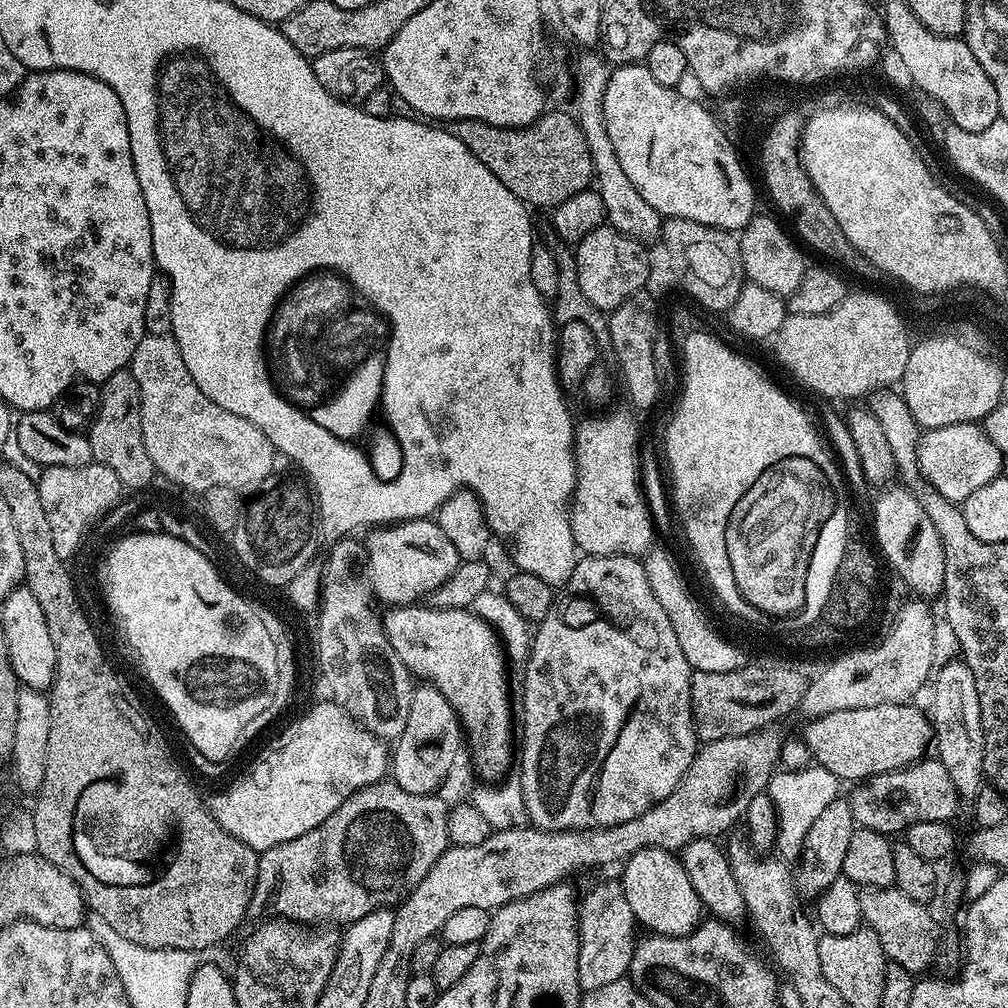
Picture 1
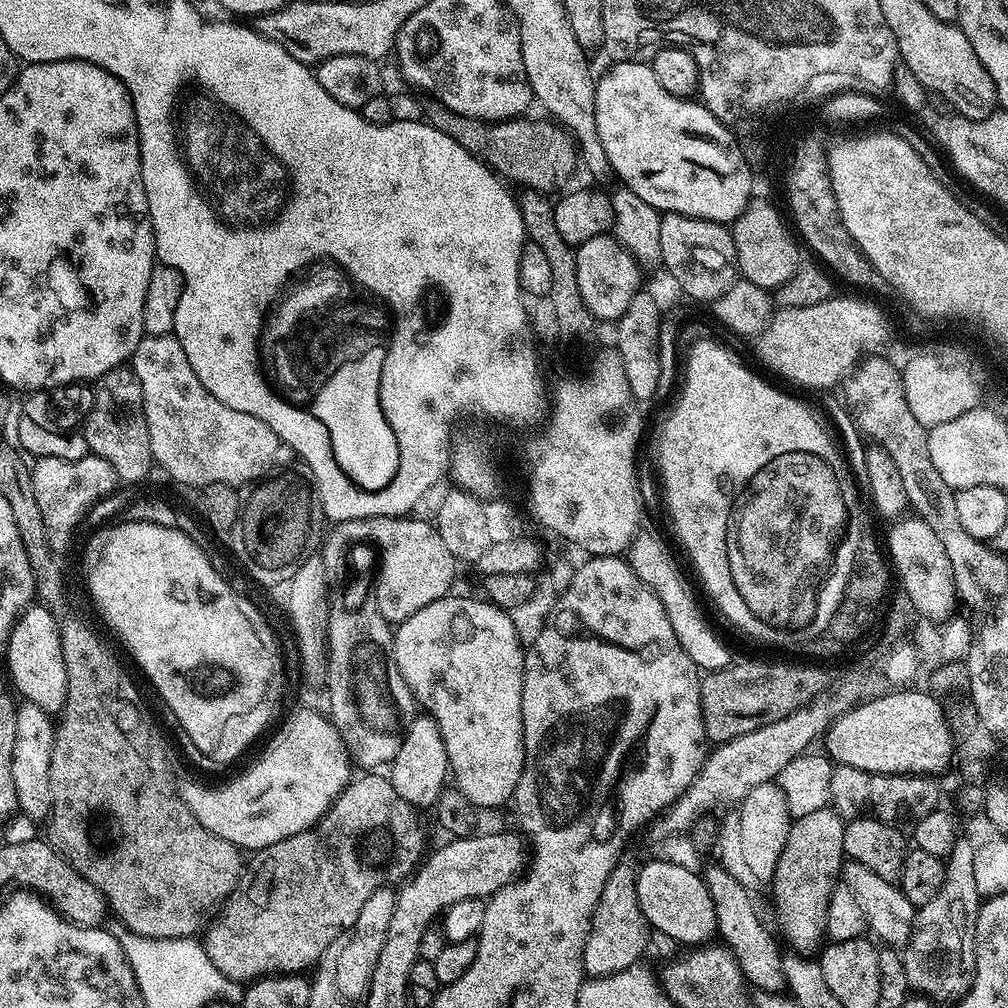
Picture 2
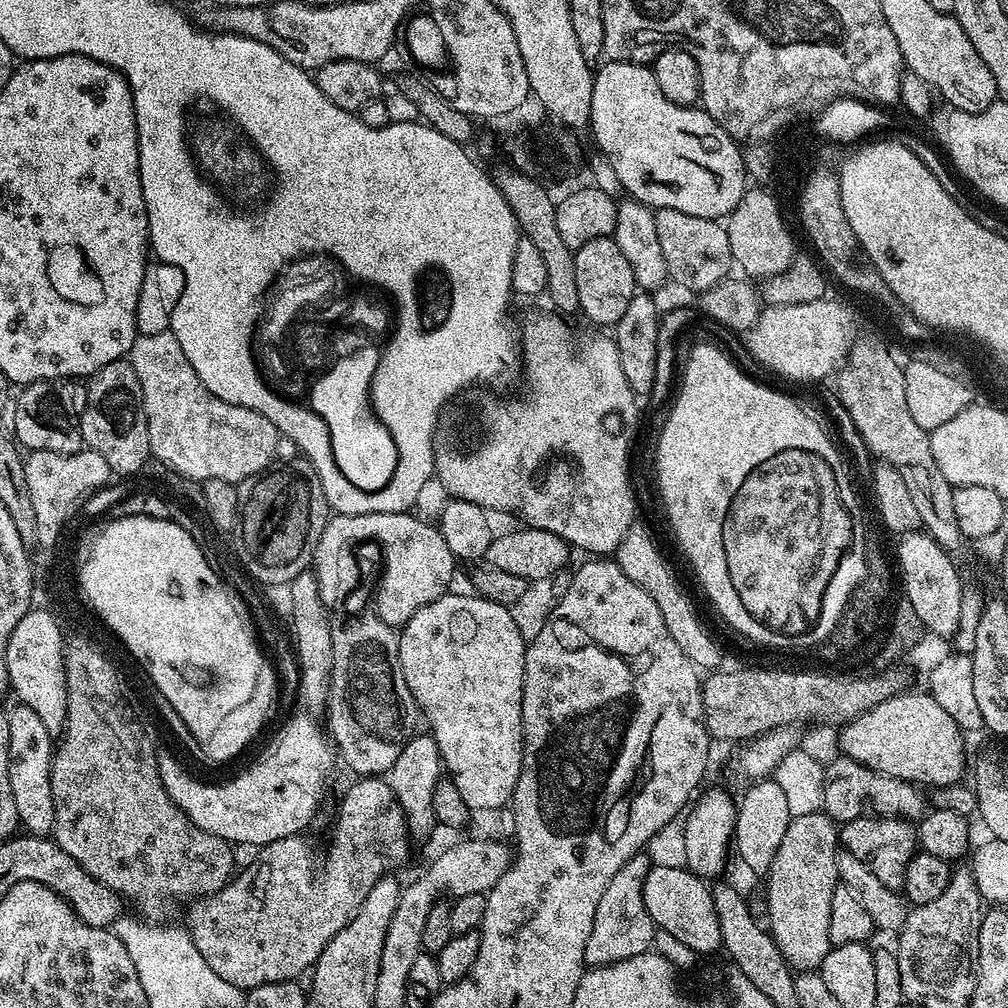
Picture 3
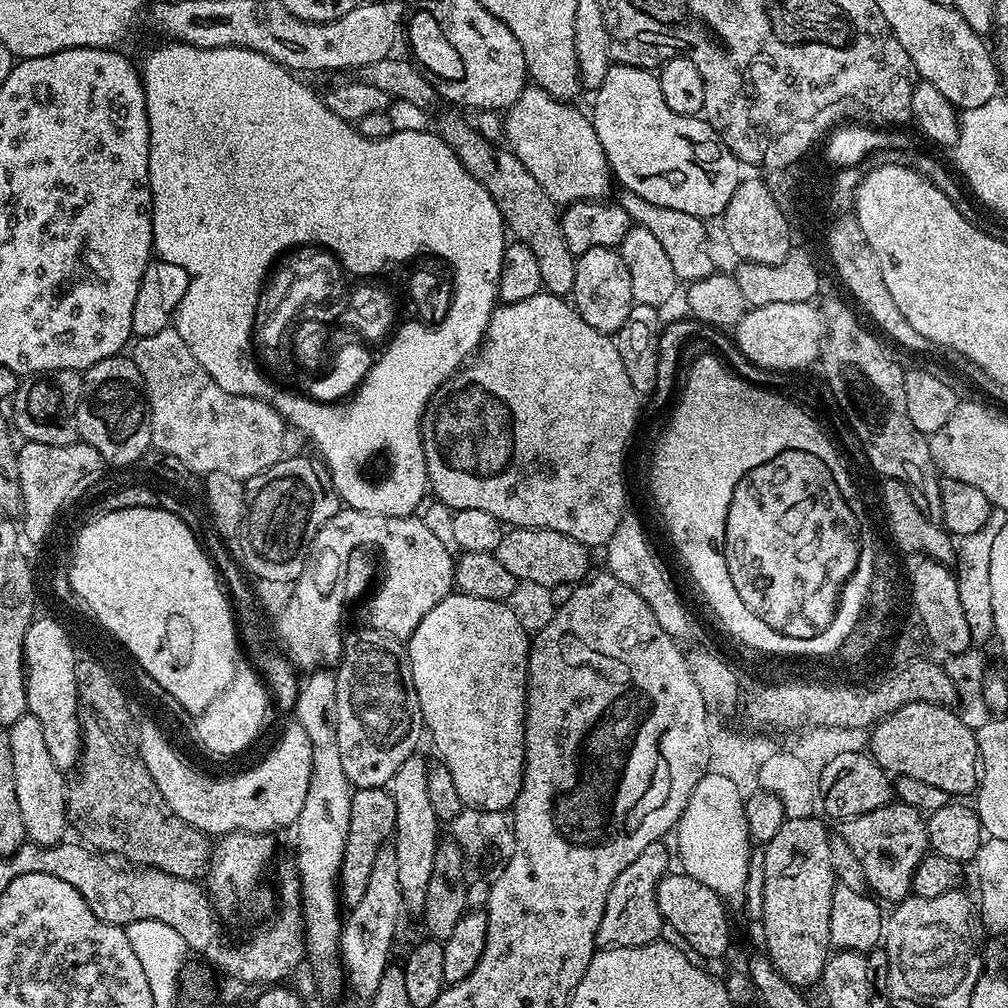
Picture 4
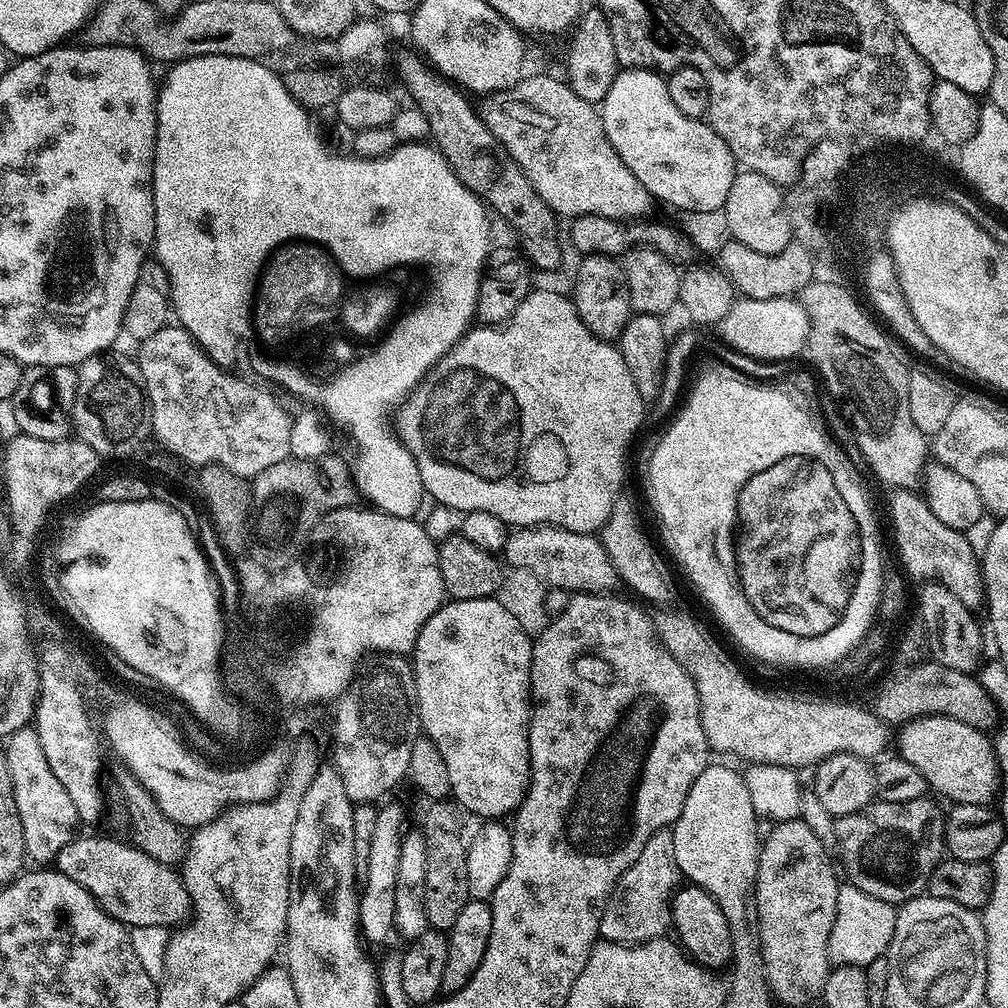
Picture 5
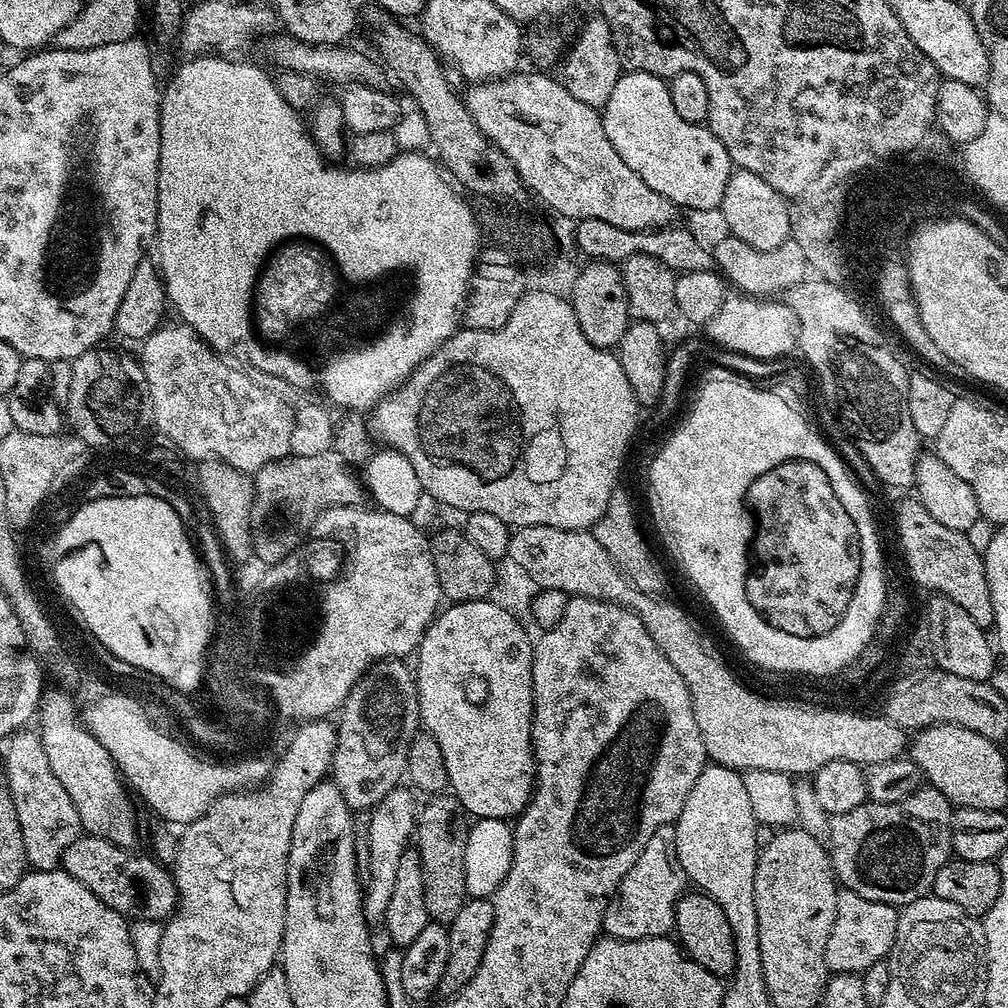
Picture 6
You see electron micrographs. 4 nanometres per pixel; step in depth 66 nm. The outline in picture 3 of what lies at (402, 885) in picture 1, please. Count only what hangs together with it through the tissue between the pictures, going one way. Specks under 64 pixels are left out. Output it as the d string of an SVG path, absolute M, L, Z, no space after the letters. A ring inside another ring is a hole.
M360 778L355 782L357 784L350 785L345 790L344 797L340 800L340 809L337 810L336 821L332 824L332 837L329 838L328 849L324 852L324 865L321 866L320 873L317 874L316 881L313 882L312 889L308 892L308 916L312 919L312 928L316 932L300 932L300 842L302 842L300 836L278 838L274 842L263 845L257 851L260 853L256 856L256 869L253 870L252 877L249 880L244 876L237 875L216 895L199 897L187 905L188 924L186 923L186 931L191 936L194 946L198 946L198 954L202 954L202 958L206 958L206 966L210 966L210 970L214 970L214 974L218 974L218 978L226 978L226 982L230 982L234 986L251 990L263 984L283 984L295 981L300 978L296 976L302 975L304 971L305 975L315 965L317 958L322 954L322 950L326 950L332 936L341 932L354 918L354 914L358 914L358 910L362 910L362 902L366 902L366 894L370 894L374 882L381 880L384 875L395 873L397 871L395 868L400 868L407 862L408 840L410 841L408 819L404 816L404 811L394 794L394 790L390 790L387 779Z

